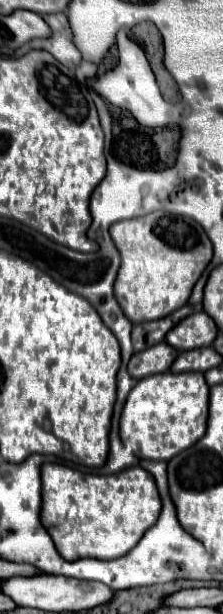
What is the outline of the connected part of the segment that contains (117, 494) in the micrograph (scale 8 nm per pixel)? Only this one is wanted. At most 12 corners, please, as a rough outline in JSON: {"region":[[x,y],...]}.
{"region":[[45,463],[63,559],[117,559],[157,521],[153,475]]}

